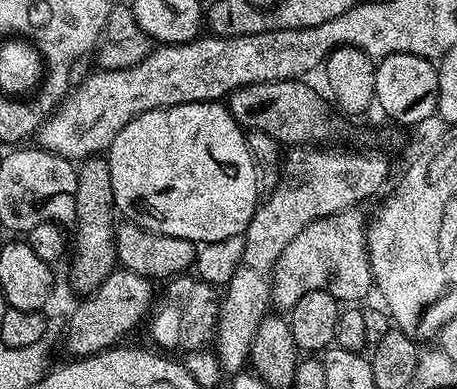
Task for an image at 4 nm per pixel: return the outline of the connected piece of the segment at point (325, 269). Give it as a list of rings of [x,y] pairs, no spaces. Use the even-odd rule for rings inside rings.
[[[360,208],[339,210],[312,222],[286,248],[274,264],[270,275],[270,302],[277,311],[288,312],[306,292],[325,290],[341,304],[356,304],[374,286],[372,265],[368,259],[368,228],[366,214]]]

